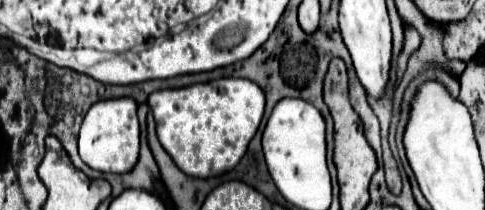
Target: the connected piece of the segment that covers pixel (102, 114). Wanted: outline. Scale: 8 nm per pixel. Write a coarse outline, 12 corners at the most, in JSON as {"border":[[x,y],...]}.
{"border":[[137,102],[93,104],[79,156],[99,172],[125,174],[139,156]]}

